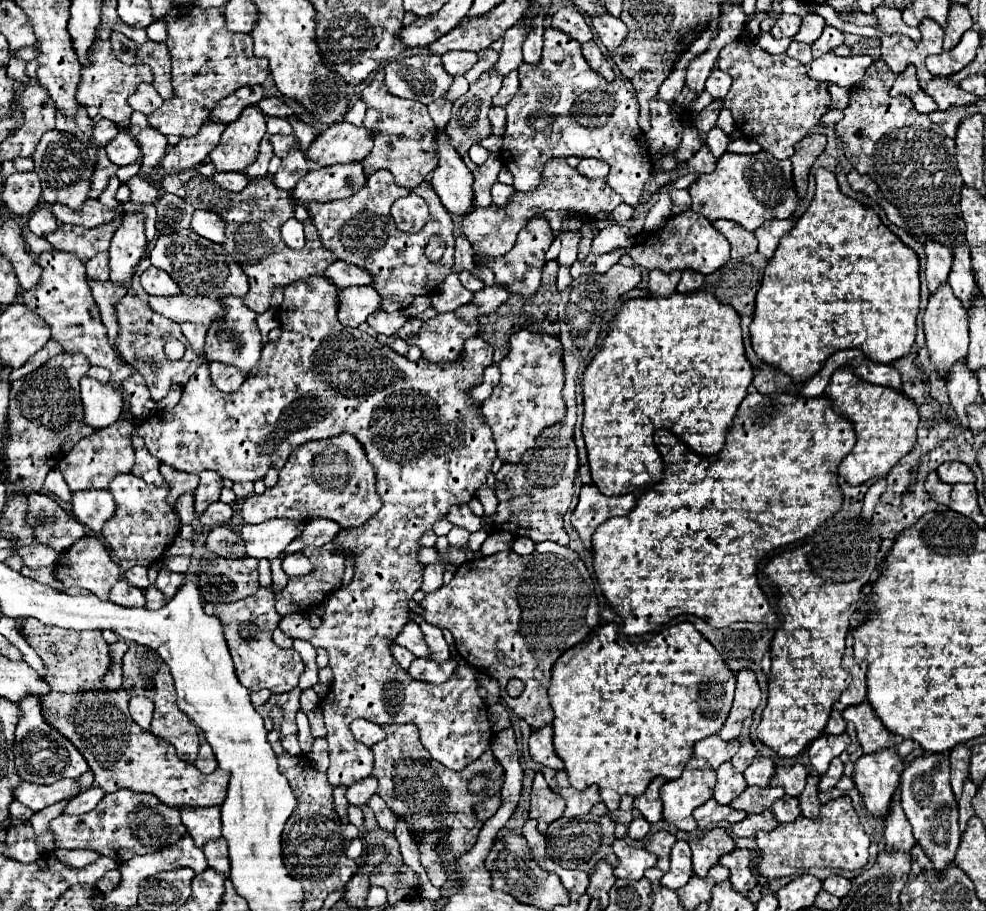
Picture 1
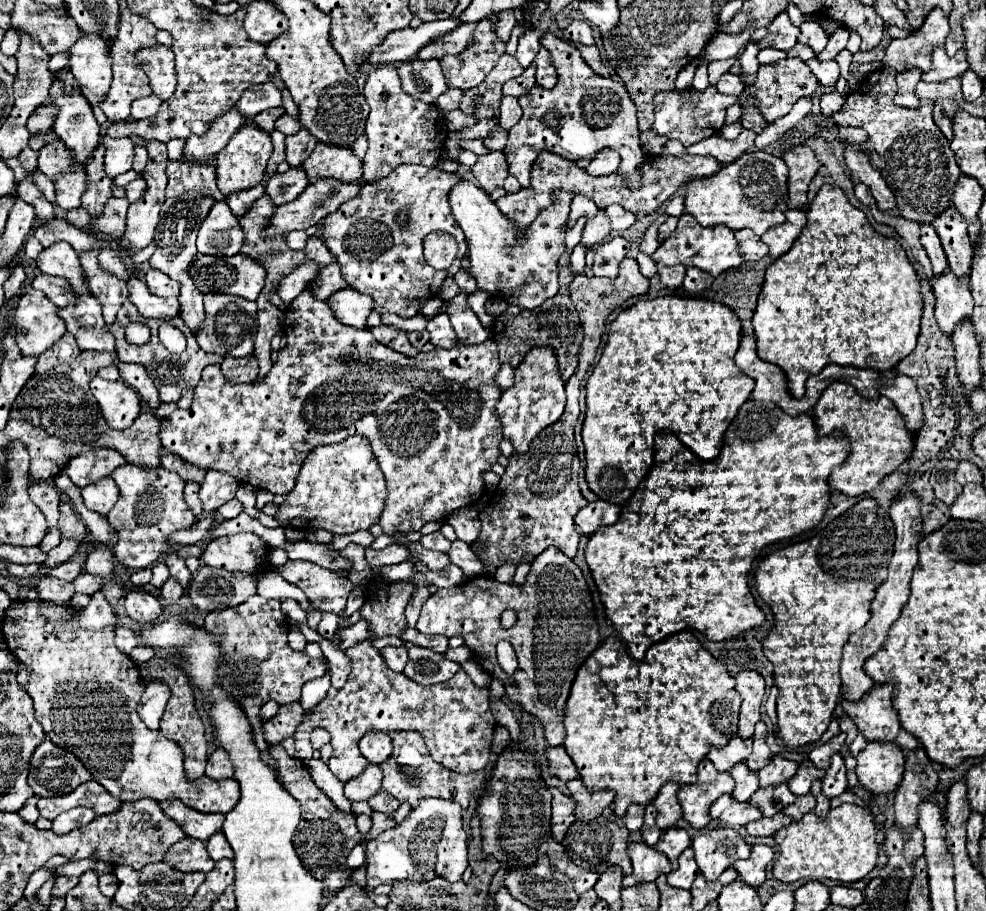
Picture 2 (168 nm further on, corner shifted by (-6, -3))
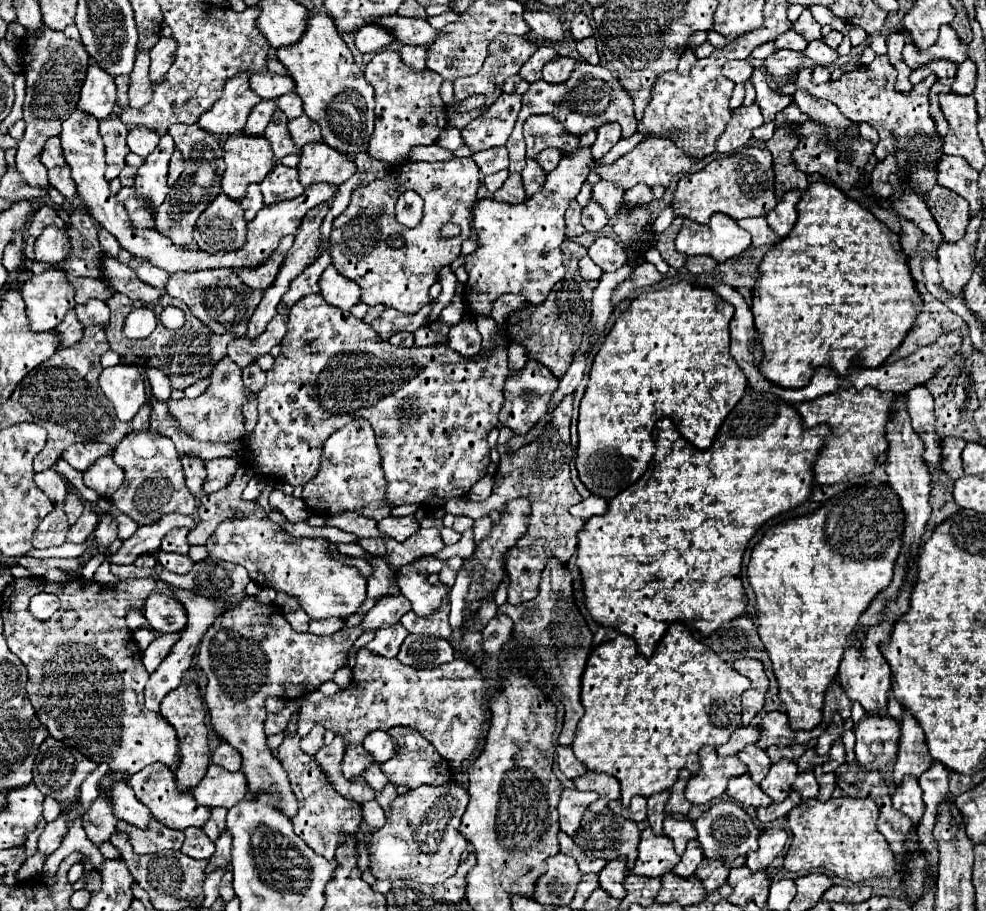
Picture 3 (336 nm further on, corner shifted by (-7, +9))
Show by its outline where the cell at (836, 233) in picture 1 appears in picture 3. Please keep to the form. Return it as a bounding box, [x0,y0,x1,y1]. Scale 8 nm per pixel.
[751,182,923,388]

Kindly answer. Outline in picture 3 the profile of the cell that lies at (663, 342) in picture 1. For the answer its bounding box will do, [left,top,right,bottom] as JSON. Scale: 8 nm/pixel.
[575,282,747,500]

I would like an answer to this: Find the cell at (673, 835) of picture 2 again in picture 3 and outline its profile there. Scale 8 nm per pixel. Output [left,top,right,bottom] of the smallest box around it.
[663,816,697,856]

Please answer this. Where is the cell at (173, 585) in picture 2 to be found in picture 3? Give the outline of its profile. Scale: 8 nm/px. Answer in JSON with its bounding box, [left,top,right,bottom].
[157,552,193,574]

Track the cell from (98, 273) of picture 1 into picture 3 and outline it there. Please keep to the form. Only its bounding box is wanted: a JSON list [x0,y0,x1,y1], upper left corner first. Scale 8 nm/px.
[99,230,121,258]

